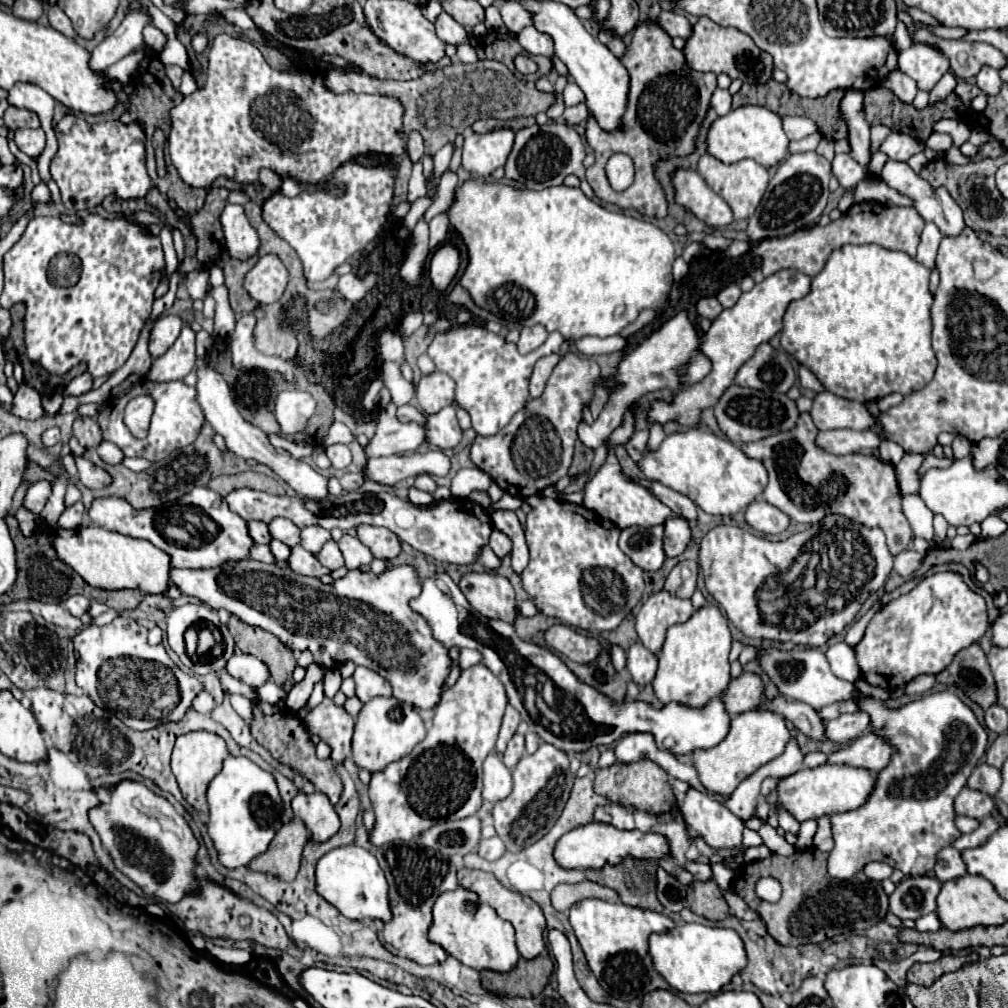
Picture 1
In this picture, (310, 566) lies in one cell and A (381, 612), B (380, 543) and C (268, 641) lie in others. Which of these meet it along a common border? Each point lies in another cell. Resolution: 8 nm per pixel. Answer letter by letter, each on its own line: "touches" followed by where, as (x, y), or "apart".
A: touches (301, 573)
B: apart
C: apart

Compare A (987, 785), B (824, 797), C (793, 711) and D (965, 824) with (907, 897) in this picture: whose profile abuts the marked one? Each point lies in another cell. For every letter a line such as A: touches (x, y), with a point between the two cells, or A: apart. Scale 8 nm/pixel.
A: apart
B: apart
C: apart
D: apart

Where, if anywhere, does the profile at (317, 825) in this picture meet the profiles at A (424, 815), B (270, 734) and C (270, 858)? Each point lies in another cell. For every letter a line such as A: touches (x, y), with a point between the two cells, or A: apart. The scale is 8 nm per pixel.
A: apart
B: touches (326, 796)
C: touches (306, 829)

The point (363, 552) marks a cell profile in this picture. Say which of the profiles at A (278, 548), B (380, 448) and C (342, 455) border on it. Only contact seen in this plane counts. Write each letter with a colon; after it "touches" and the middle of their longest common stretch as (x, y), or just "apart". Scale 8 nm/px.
A: apart
B: apart
C: apart

